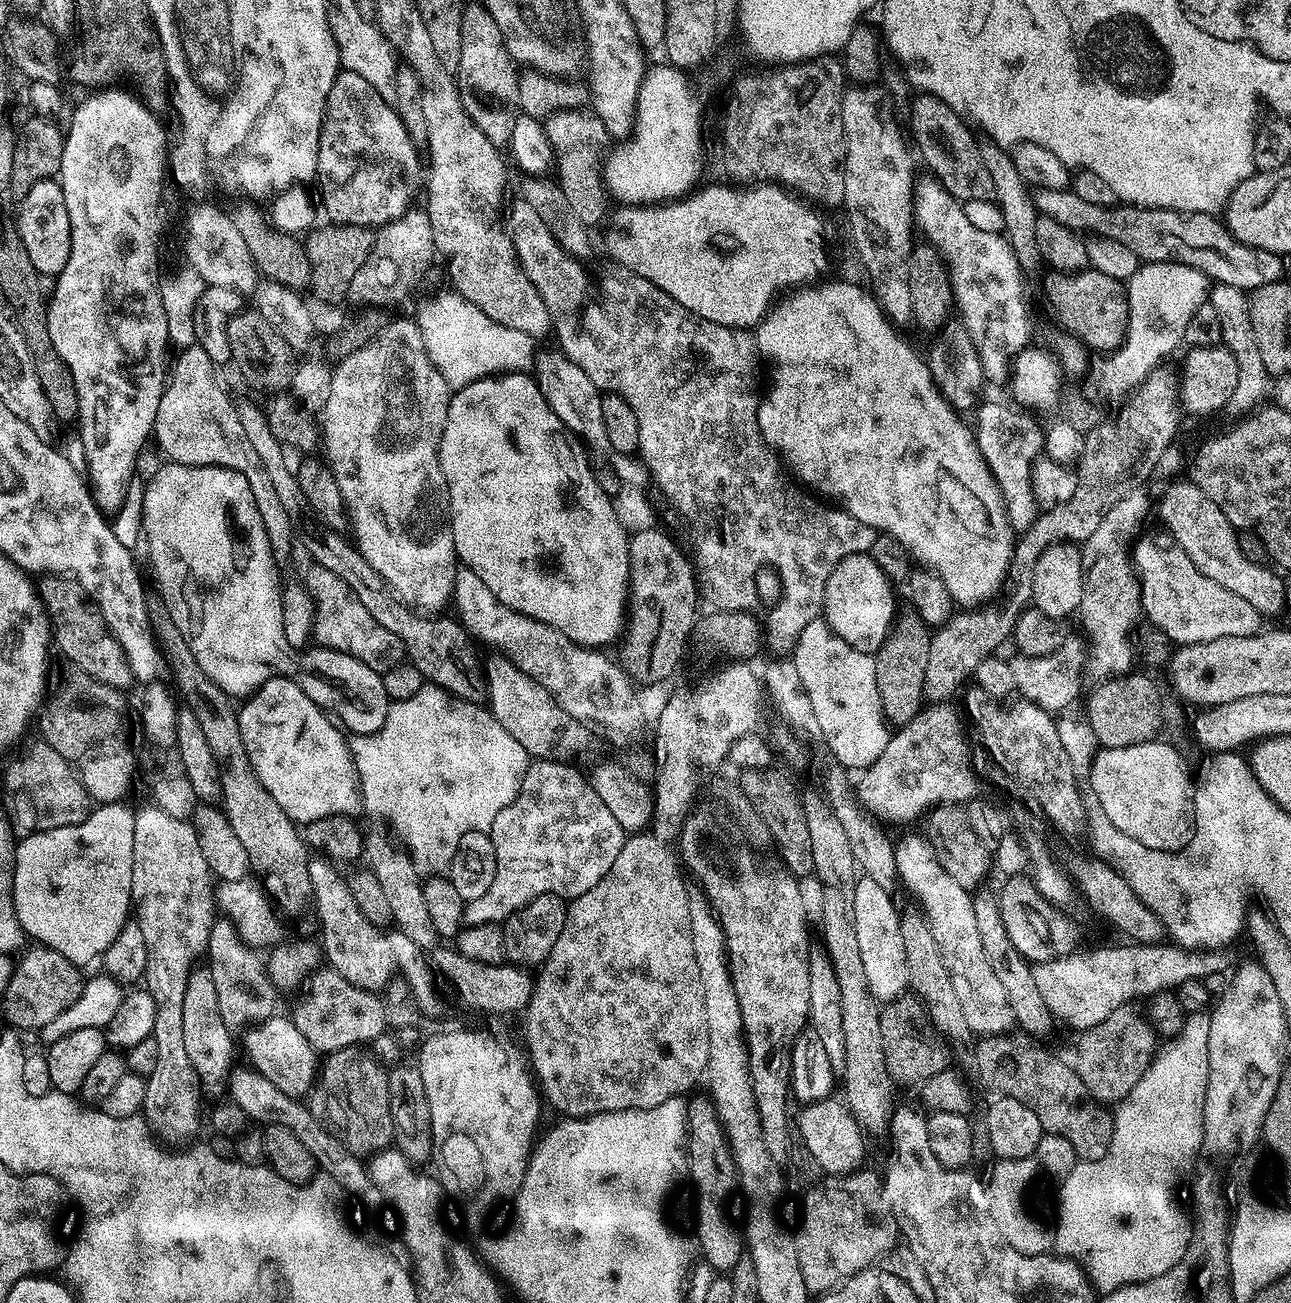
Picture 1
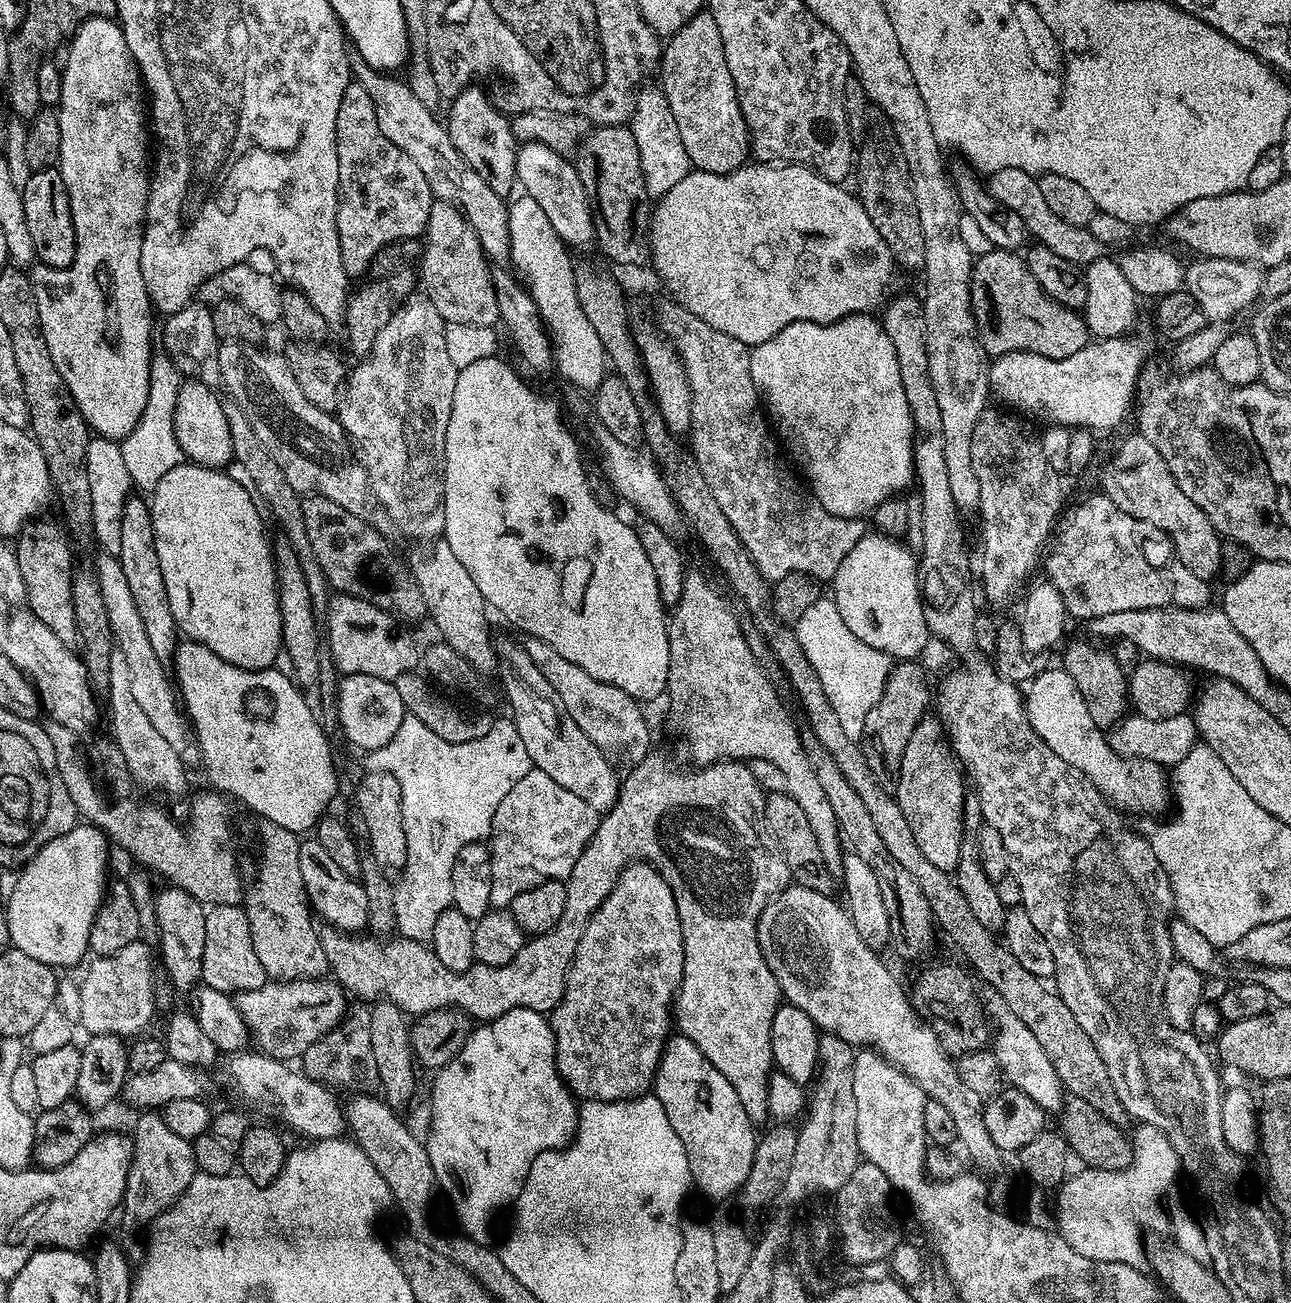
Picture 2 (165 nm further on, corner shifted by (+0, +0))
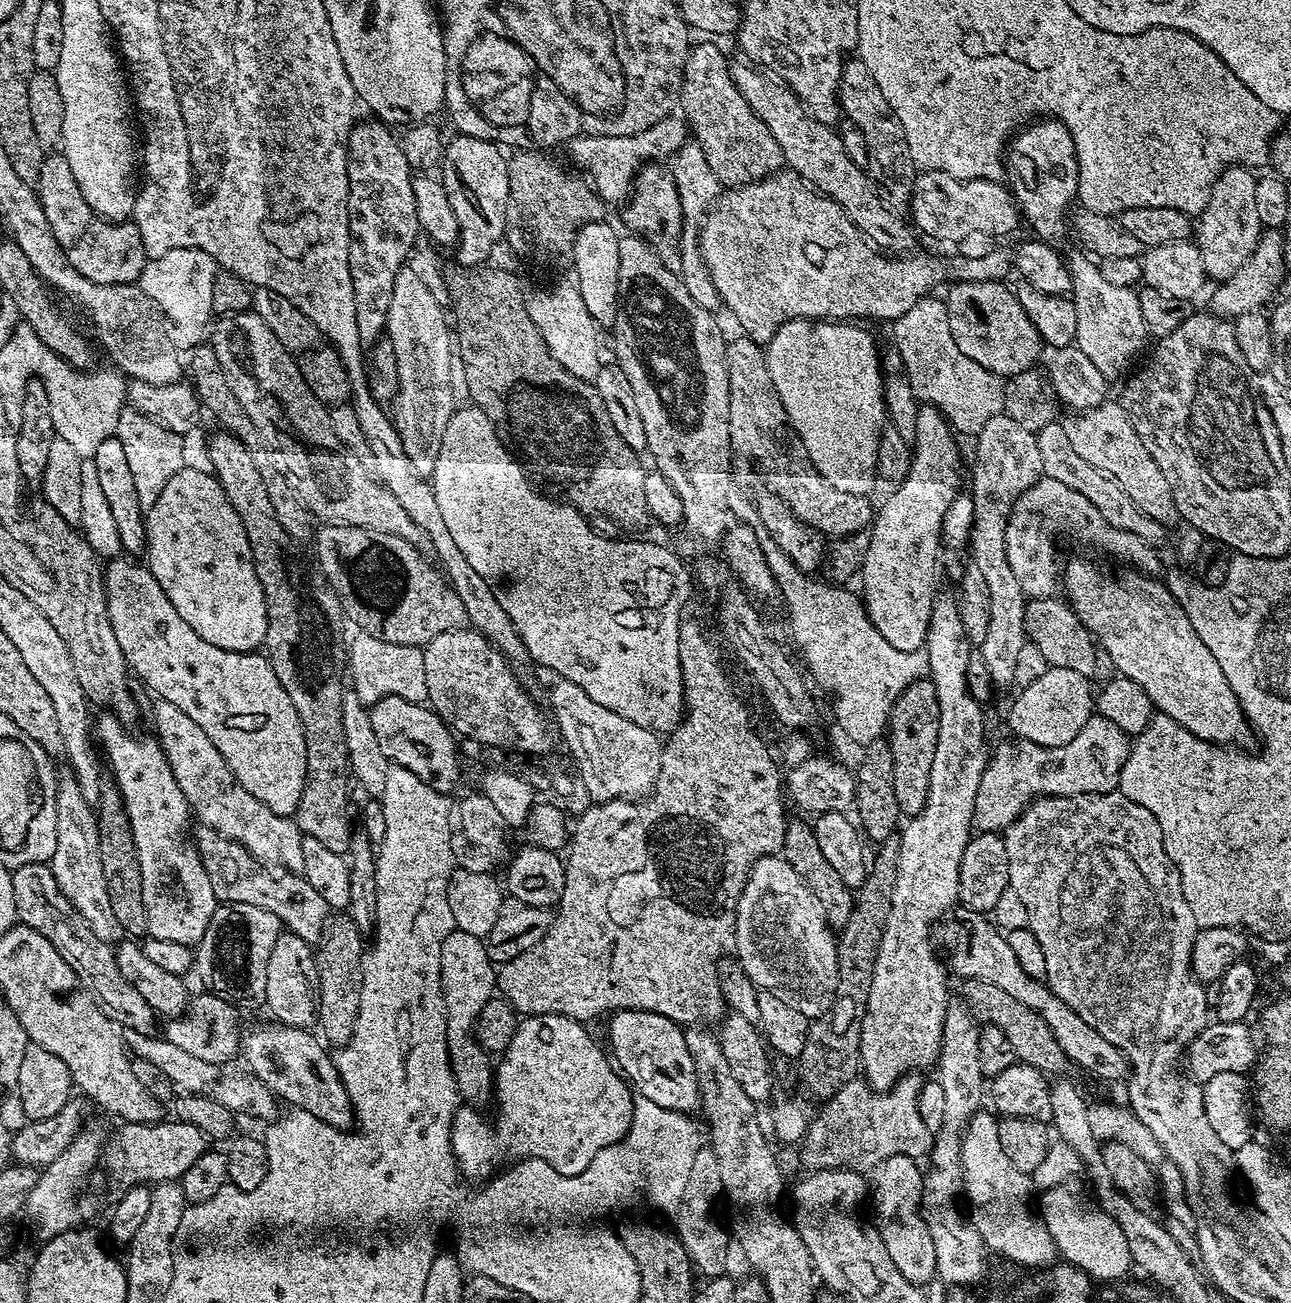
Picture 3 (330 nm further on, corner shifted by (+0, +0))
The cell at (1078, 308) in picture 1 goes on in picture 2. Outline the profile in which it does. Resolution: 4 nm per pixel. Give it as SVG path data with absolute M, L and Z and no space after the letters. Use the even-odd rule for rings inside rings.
M1005 248L975 257L972 265L972 312L976 316L976 330L980 344L989 357L1010 354L1011 351L1032 351L1050 359L1062 359L1075 354L1090 341L1087 322L1075 308L1067 308L1054 302L1038 286L1038 278L1030 274L1025 257L1019 251L1008 252Z

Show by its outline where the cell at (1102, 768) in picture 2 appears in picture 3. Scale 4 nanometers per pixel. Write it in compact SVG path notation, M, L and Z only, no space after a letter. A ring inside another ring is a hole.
M1065 667L1048 668L1037 681L1025 685L1008 712L1008 726L1015 737L1038 745L1065 745L1077 736L1094 712L1094 690L1091 681L1076 670Z

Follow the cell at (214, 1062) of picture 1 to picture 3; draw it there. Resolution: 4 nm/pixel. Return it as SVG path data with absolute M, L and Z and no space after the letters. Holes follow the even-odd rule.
M103 714L104 716L96 716L94 720L94 736L104 747L102 756L108 759L108 764L112 767L112 776L114 779L114 787L120 792L120 797L124 800L124 809L126 810L126 818L130 822L130 830L134 834L134 850L138 850L138 867L142 869L142 902L146 906L146 922L148 923L147 935L154 940L165 940L166 942L178 942L179 944L187 944L189 946L199 945L201 938L206 934L206 926L210 926L210 918L214 914L214 910L218 906L216 895L214 894L214 886L210 886L210 874L206 874L206 866L202 866L202 858L196 852L196 845L190 839L190 828L188 832L188 816L190 818L190 809L186 798L182 794L182 790L178 790L178 782L174 782L174 770L170 770L170 762L166 758L166 754L162 750L160 741L148 736L131 736L129 729L121 724L117 716L111 714Z

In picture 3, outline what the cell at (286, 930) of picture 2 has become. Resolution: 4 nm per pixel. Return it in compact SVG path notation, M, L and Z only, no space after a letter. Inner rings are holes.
M281 931L274 950L270 950L270 962L266 962L266 1008L286 1028L311 1029L317 1023L320 1011L320 983L316 969L316 953L298 934Z

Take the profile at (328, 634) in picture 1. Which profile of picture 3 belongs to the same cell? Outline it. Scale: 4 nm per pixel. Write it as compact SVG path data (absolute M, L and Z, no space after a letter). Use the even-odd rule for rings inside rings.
M360 632L348 648L348 672L352 675L351 691L365 706L376 704L384 696L401 696L408 702L421 705L427 701L423 647L398 646L394 642L382 642L382 638Z

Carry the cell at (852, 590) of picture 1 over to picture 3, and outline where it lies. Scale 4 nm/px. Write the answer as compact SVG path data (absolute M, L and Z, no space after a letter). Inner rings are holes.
M924 402L920 404L918 410L918 426L917 438L912 453L912 465L906 474L906 478L895 489L896 492L884 505L879 505L878 511L875 513L874 519L870 525L870 548L866 552L864 564L861 566L858 573L858 581L864 587L862 591L862 603L864 609L868 611L870 622L878 630L878 634L882 634L882 638L886 638L886 642L890 642L890 646L894 646L894 650L902 650L903 652L918 652L925 647L928 639L928 622L930 620L930 610L932 609L932 598L936 584L936 555L942 552L942 541L940 539L940 530L942 522L946 518L946 510L950 506L950 502L961 491L960 488L960 448L956 445L957 437L954 435L954 429L947 416L940 409L935 408L932 404Z

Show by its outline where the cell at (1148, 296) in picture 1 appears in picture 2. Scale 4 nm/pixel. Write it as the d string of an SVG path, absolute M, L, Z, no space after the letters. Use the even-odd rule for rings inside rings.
M1132 336L1092 340L1068 358L1050 359L1032 351L1011 351L989 365L988 387L999 405L1044 424L1098 432L1116 427L1131 411L1146 350Z

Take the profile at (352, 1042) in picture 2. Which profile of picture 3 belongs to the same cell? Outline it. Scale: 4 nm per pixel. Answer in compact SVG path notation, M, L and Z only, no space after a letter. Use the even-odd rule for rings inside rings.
M336 914L329 919L324 935L319 941L316 953L316 969L320 983L320 1011L318 1028L323 1039L347 1042L352 1037L354 1022L360 1005L360 973L366 951L365 941L358 926L347 914ZM364 943L364 944L363 944ZM324 1031L324 1032L323 1032ZM328 1039L328 1040L327 1040Z

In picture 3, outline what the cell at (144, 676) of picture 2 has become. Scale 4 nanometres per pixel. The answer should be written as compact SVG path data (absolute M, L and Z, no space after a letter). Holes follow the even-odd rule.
M157 699L155 703L152 708L152 720L156 723L155 739L160 741L170 762L170 770L174 770L174 782L178 782L178 790L182 790L189 809L200 818L199 823L226 838L237 840L261 861L281 860L289 873L299 873L305 835L295 819L274 814L270 806L258 802L258 798L254 798L254 794L234 778L230 766L226 766L226 758L218 754L218 746L206 738L202 726L198 726L190 714L182 714L174 702Z

